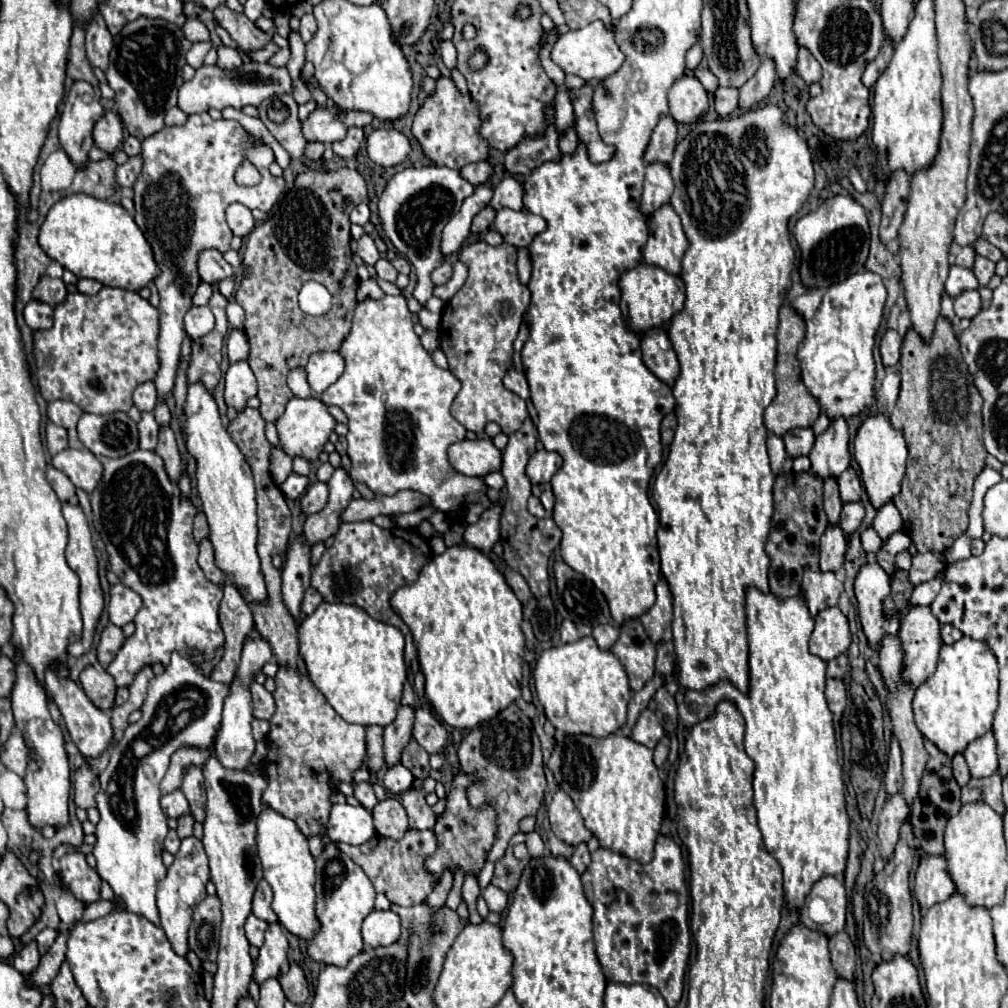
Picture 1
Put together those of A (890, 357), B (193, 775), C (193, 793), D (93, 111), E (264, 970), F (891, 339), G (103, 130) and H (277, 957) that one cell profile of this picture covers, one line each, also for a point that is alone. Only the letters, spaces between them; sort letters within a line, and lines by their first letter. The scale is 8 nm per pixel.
A F
B C
D
E H
G

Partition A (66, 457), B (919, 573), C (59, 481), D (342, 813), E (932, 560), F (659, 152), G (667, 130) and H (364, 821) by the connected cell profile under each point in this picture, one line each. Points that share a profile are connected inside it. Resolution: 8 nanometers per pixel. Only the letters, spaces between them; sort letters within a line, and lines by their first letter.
A
B E
C
D H
F G

